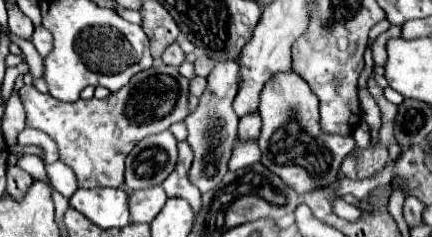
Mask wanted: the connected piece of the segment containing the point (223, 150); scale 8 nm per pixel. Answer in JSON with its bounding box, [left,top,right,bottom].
[184,62,238,194]

